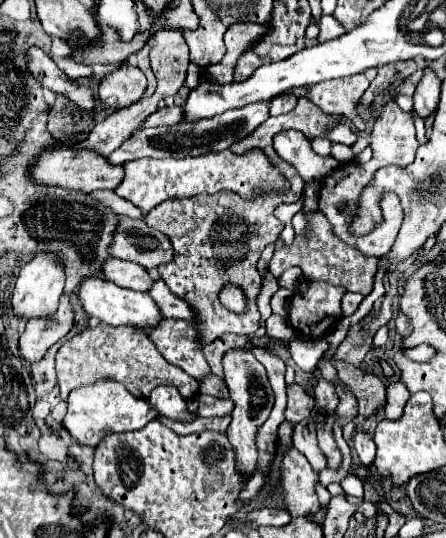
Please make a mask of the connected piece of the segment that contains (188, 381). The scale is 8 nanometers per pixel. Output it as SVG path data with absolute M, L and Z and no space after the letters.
M99 323L93 329L85 329L59 347L55 363L63 401L71 389L81 385L93 385L95 381L117 381L129 393L141 399L147 397L149 391L157 385L175 385L183 399L197 395L199 387L193 377L183 373L183 369L167 363L147 335L131 327L111 327L107 323Z

